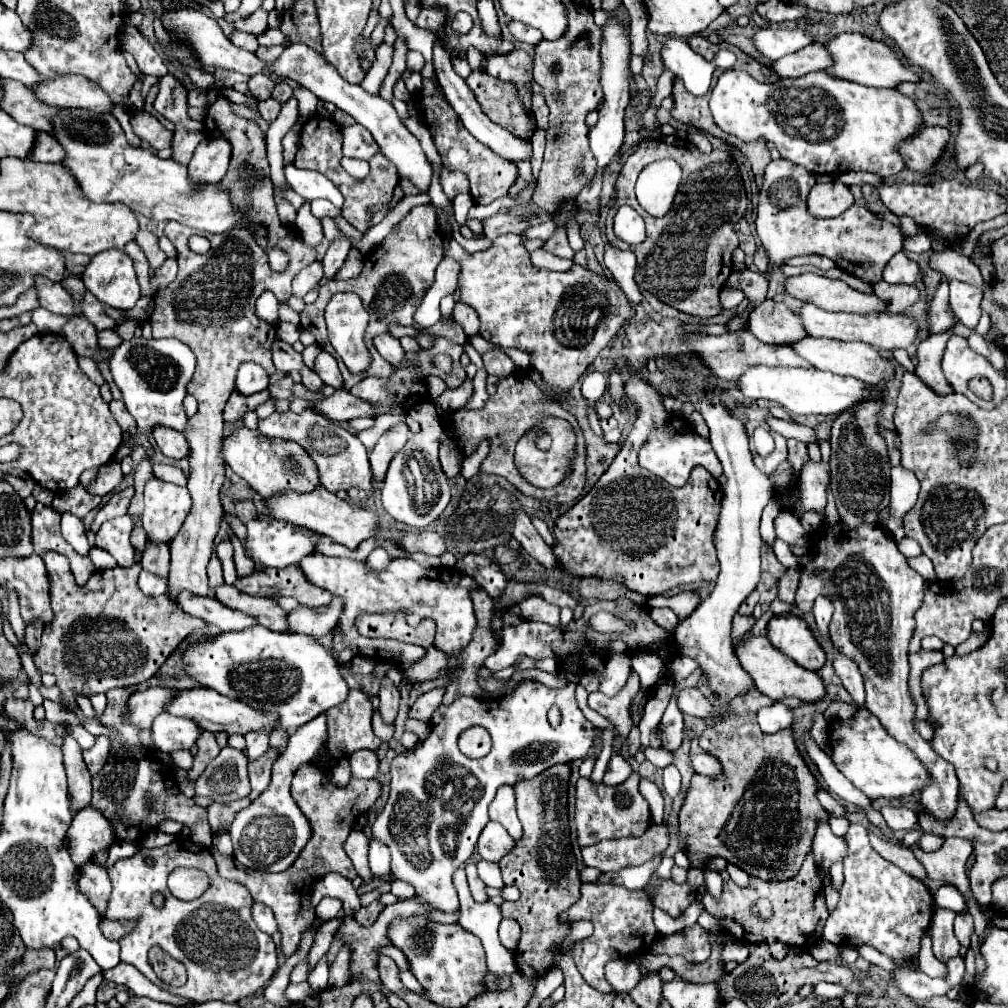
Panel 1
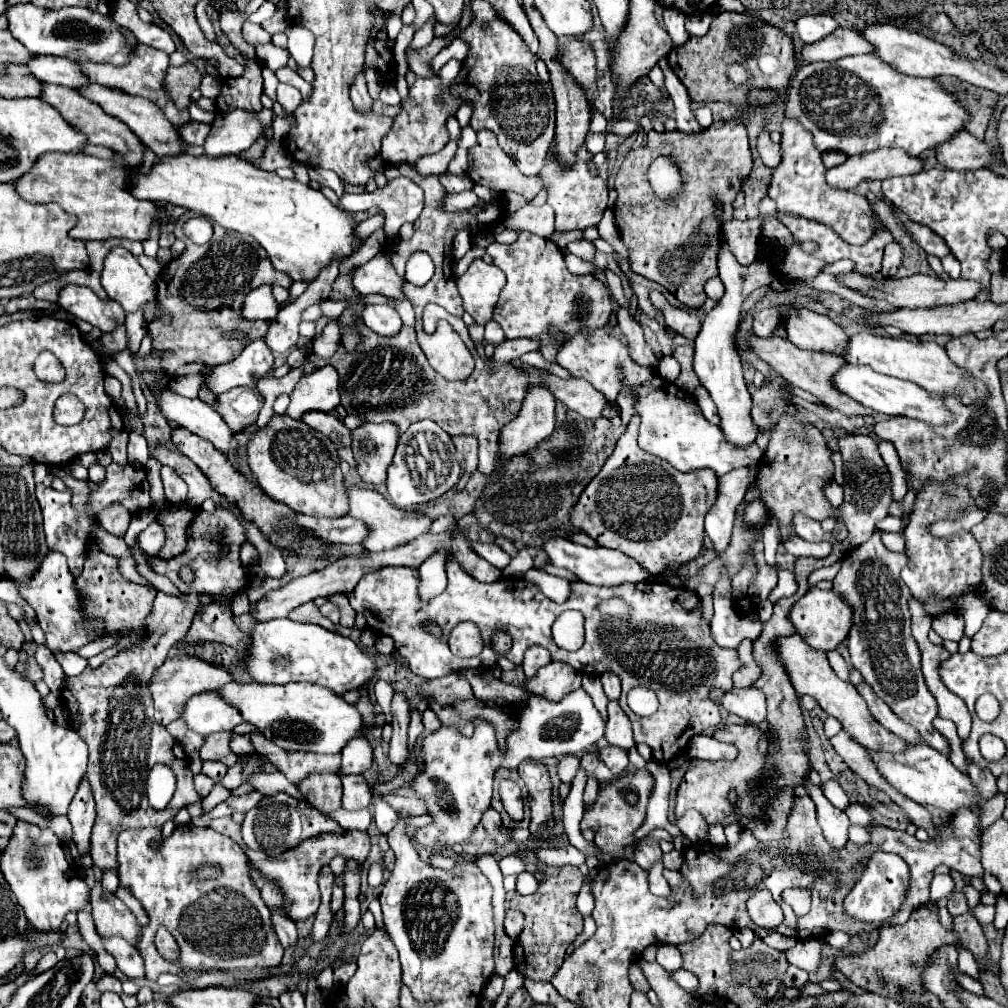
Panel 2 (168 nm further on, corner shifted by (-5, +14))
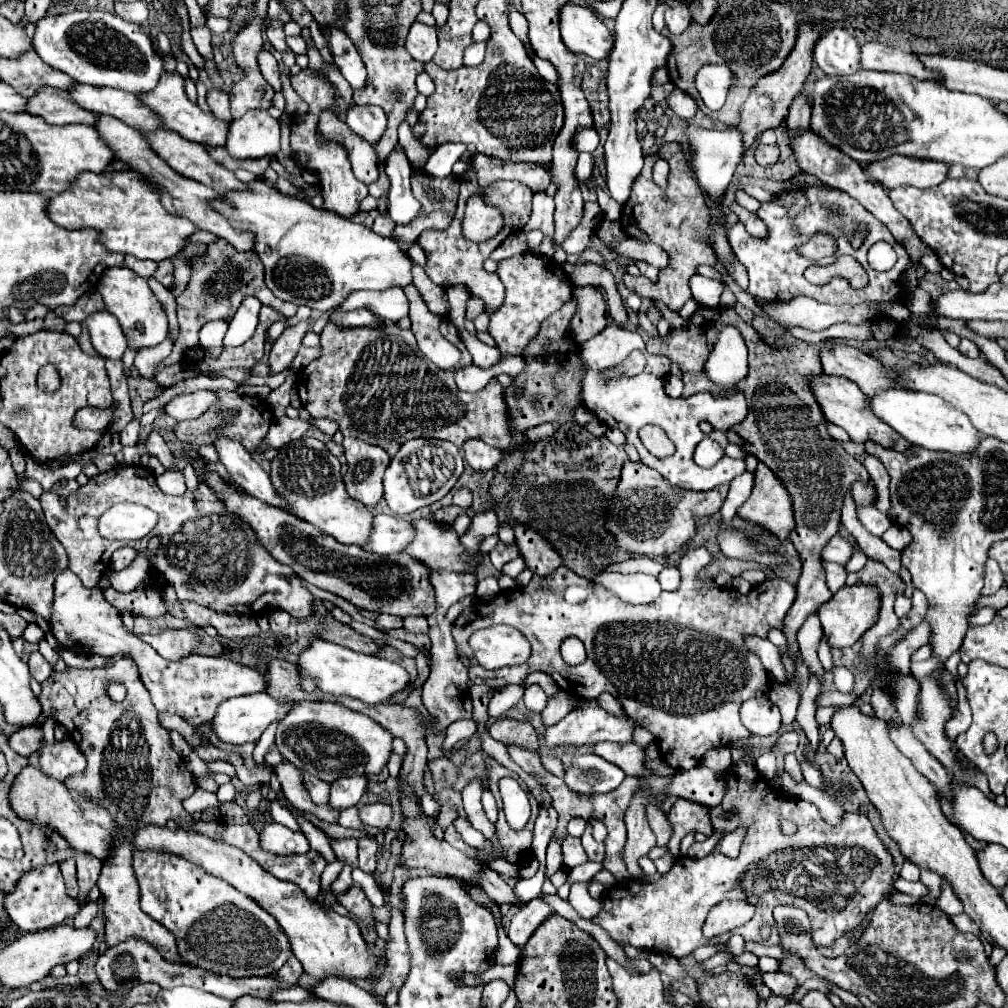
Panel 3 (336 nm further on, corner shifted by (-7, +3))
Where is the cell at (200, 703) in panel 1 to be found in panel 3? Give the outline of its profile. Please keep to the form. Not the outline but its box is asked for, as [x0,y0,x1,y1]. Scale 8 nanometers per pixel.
[275,700,393,782]

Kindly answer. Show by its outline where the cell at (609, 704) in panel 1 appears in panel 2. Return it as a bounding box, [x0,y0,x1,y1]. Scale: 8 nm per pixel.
[605,701,635,751]

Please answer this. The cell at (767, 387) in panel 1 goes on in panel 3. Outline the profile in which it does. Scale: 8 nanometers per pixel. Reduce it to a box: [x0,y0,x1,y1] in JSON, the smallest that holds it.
[867,390,979,454]

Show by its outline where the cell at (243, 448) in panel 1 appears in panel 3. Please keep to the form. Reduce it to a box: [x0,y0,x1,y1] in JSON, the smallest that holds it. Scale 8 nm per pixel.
[269,438,373,544]

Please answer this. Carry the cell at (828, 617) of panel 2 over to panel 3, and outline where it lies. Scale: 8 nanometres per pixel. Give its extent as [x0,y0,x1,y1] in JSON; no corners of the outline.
[817,586,879,648]

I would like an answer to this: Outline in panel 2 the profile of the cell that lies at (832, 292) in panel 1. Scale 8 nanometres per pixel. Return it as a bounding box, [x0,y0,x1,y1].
[839,273,983,307]

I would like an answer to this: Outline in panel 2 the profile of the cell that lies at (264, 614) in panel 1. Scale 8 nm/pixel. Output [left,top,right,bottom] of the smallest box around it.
[289,601,339,631]

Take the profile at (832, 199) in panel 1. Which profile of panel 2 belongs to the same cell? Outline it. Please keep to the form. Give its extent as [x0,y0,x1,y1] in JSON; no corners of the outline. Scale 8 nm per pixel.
[827,147,925,189]

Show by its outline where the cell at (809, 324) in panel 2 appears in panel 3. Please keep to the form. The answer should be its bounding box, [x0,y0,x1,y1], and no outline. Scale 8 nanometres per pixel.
[819,344,899,396]

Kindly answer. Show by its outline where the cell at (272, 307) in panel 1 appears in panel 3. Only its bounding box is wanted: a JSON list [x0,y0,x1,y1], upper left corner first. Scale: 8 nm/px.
[225,298,261,346]

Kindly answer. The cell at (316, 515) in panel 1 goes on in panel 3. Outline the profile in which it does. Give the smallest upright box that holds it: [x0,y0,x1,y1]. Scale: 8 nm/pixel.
[405,518,481,572]

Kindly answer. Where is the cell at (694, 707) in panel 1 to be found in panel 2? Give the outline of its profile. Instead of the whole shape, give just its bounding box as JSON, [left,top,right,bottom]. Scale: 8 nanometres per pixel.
[721,687,767,725]

